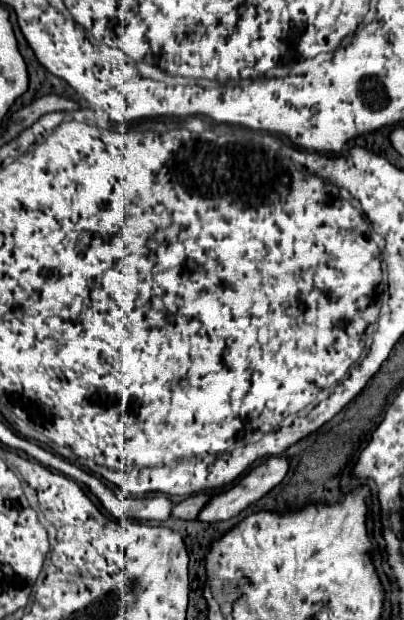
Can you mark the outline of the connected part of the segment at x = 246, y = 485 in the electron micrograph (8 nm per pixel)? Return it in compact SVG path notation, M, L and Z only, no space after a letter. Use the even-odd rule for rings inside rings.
M285 457L265 459L259 467L255 467L249 475L245 475L229 491L215 493L207 501L207 505L203 507L197 519L205 523L215 523L215 521L227 521L231 517L237 517L249 505L253 505L263 495L267 495L277 483L281 483L287 469L289 469L289 461Z

